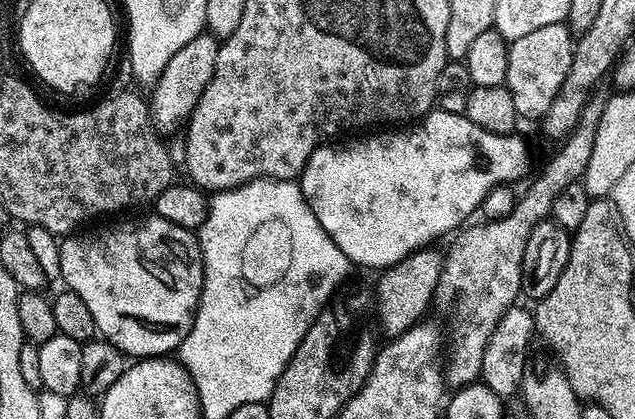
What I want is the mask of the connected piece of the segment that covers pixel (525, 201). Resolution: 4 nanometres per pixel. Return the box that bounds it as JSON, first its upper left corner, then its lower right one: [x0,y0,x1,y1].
[434,126,594,390]

